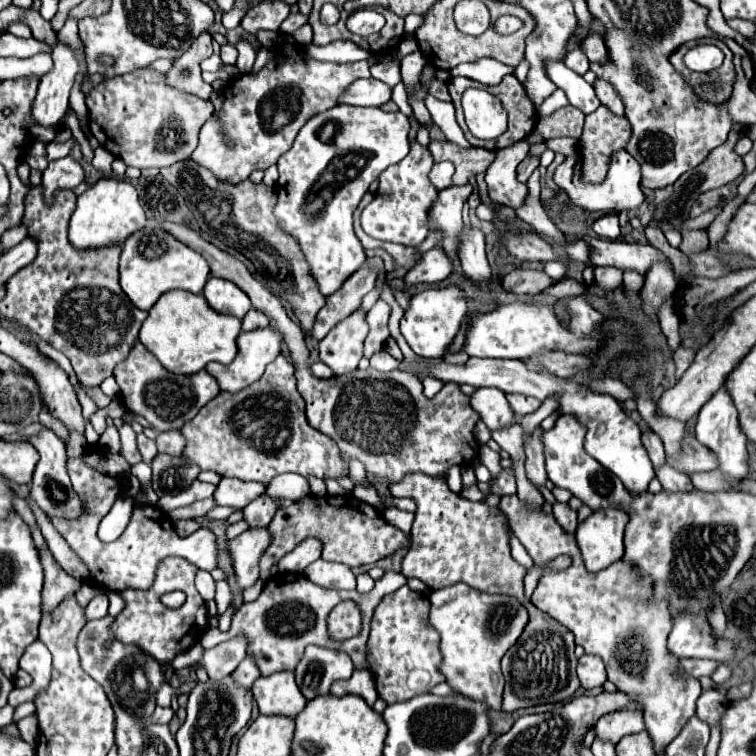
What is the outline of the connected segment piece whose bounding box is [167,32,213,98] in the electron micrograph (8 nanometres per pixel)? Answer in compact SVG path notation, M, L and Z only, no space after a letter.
M203 32L201 36L195 38L195 44L177 60L177 64L167 72L167 82L183 92L191 92L201 98L209 98L213 88L211 84L203 82L201 78L201 68L199 62L207 56L213 54L211 48L211 34Z

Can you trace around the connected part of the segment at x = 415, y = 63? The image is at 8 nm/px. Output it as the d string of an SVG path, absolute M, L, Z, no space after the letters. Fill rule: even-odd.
M419 50L401 60L401 74L403 74L403 82L405 82L407 92L411 92L413 86L417 84L419 72L423 70L423 66L425 66L425 58L421 56Z

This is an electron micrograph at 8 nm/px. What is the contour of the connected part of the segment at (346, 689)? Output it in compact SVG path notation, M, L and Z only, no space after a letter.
M355 670L349 680L339 680L331 686L331 694L335 696L345 696L345 694L357 694L361 696L369 706L375 704L377 700L377 690L375 690L375 680L369 670Z

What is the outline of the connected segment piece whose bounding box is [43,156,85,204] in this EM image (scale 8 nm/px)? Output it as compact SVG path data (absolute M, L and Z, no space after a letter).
M71 156L59 158L49 162L49 166L43 170L43 188L45 188L45 202L51 204L51 196L59 188L73 190L77 188L85 178L83 166L73 160Z

